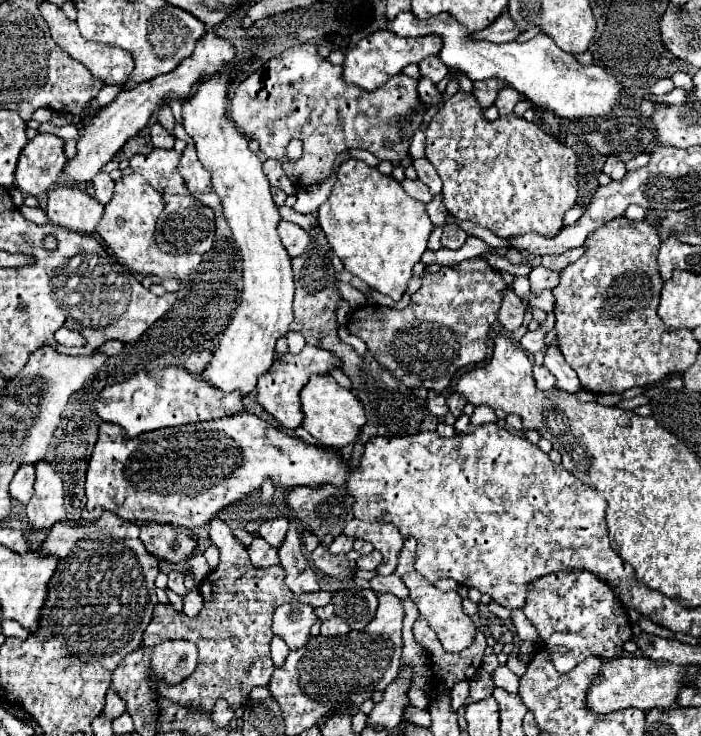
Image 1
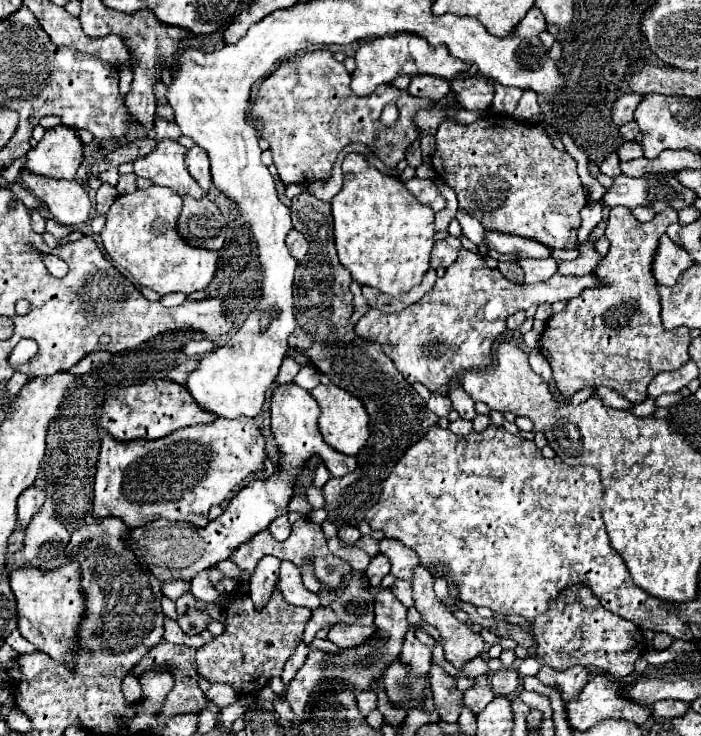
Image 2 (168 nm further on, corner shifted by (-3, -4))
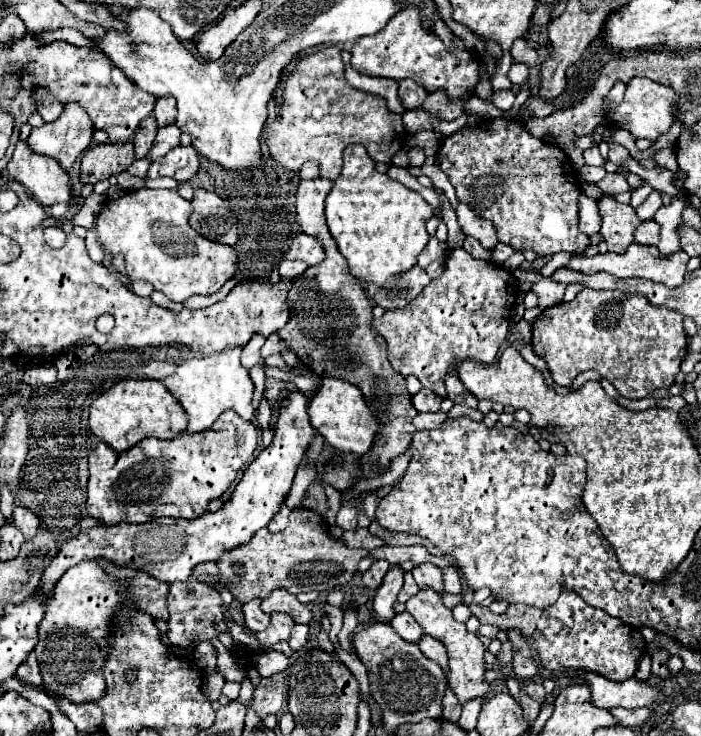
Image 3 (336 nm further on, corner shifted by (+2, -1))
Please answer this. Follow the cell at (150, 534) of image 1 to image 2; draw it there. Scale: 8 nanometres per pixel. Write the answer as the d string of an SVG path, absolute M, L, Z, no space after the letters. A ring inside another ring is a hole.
M294 383L280 385L272 395L272 435L280 451L278 473L274 473L268 479L256 479L248 483L226 505L224 513L218 519L210 521L206 527L196 529L188 523L156 519L144 527L132 529L130 535L126 535L126 543L136 553L138 561L144 561L144 565L158 577L158 581L192 581L194 575L198 575L200 571L228 559L244 541L248 541L248 537L254 537L256 533L268 529L270 521L274 521L280 515L286 515L286 507L294 493L296 477L302 473L310 457L318 455L332 477L344 477L346 473L354 471L356 457L346 457L338 453L320 437L318 415L320 409L306 389L296 387Z

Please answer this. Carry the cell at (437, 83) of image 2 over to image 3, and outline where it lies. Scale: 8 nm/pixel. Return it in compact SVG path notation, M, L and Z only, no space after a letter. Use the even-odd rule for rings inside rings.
M399 82L399 100L403 104L403 108L419 108L427 98L427 90L423 90L423 86L419 86L417 82Z

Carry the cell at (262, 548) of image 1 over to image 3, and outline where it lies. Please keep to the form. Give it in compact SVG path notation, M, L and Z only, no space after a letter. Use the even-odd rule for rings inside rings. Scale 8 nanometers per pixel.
M253 598L243 606L245 612L245 624L251 630L265 630L269 626L269 616L261 610L261 600Z

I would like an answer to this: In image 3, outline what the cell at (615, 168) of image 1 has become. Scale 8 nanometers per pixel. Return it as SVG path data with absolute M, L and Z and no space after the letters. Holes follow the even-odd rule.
M597 146L585 150L585 152L583 152L583 158L585 158L585 164L589 164L589 166L603 166L603 164L605 164L605 160L603 160L603 156L599 154L599 148L597 148Z

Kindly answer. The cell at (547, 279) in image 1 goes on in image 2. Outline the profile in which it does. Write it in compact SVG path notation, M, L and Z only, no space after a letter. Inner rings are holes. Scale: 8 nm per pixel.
M584 241L580 245L580 255L574 259L574 261L564 261L558 265L558 271L562 275L588 275L596 269L600 261L600 255L598 251L594 249L594 243L590 241Z

